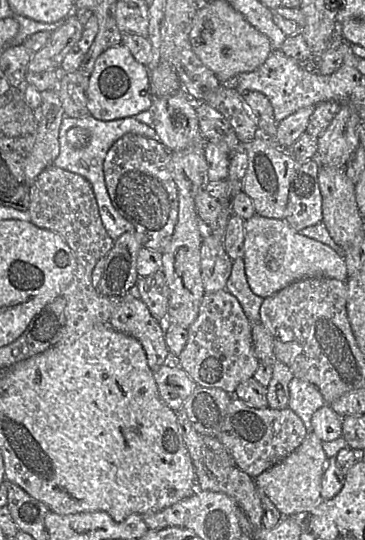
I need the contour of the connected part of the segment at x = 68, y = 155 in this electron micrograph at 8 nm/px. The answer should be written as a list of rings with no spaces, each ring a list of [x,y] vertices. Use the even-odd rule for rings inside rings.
[[[90,114],[79,118],[64,117],[59,132],[60,153],[53,162],[53,166],[81,175],[90,182],[93,188],[97,210],[101,222],[108,235],[115,241],[123,233],[126,232],[126,227],[113,215],[111,212],[111,205],[109,207],[109,200],[107,201],[108,193],[105,185],[103,164],[106,154],[111,146],[118,139],[128,133],[156,139],[156,131],[154,128],[151,125],[147,125],[138,121],[135,119],[135,117],[125,117],[111,121],[98,120]],[[73,127],[84,128],[89,133],[88,143],[81,149],[72,148],[66,141],[66,133]]]

